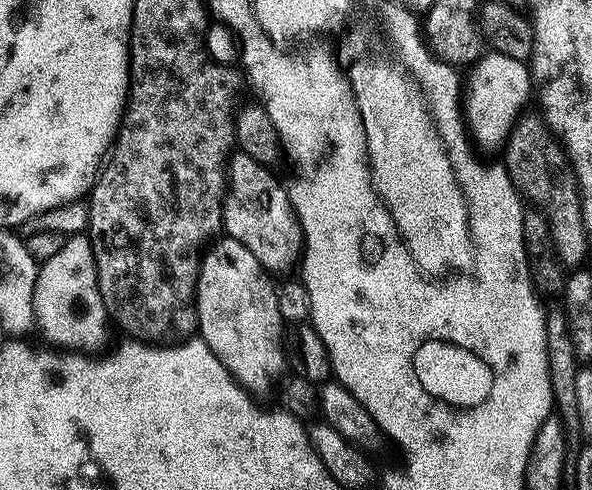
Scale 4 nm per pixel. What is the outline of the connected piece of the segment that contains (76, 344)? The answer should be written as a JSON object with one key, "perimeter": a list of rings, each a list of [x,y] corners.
{"perimeter":[[[66,236],[63,248],[51,255],[51,259],[40,262],[35,283],[34,315],[36,328],[39,331],[41,329],[42,335],[49,340],[46,342],[52,346],[62,347],[67,351],[97,351],[102,348],[100,345],[105,341],[107,314],[103,295],[99,291],[97,264],[88,236]]]}

